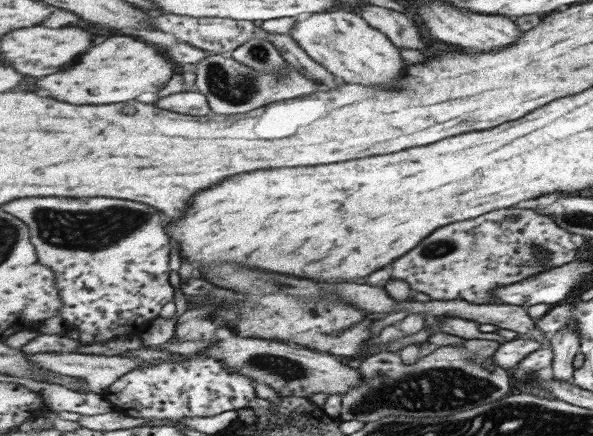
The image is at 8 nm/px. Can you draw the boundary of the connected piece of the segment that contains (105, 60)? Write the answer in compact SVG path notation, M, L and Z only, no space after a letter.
M115 35L105 43L93 47L67 71L59 71L45 79L37 81L37 89L49 91L53 99L75 103L75 105L105 105L105 103L123 103L137 99L143 93L157 93L165 89L167 81L173 77L175 67L165 55L161 55L153 45L137 41L133 37Z

